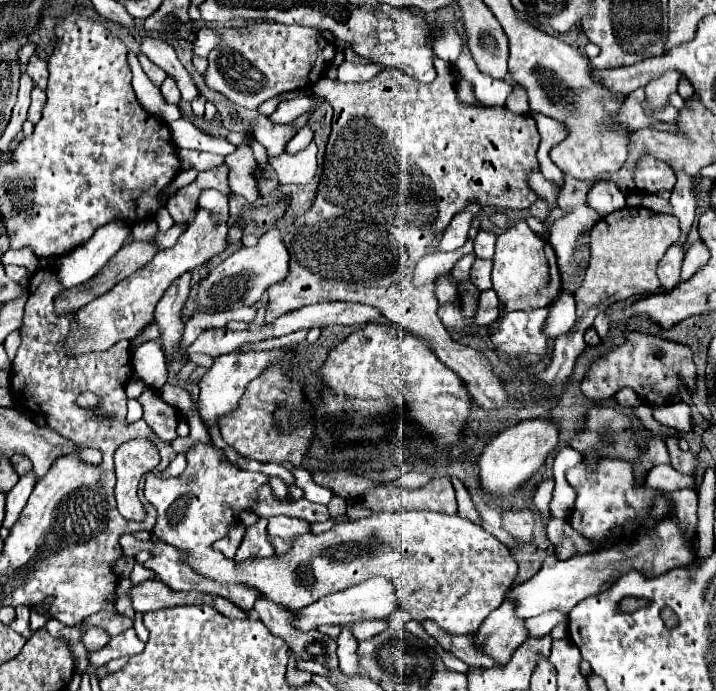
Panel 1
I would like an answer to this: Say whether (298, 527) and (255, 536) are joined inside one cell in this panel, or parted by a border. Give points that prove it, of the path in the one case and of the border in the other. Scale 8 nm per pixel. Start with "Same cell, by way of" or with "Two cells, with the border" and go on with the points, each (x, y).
Two cells, with the border (267, 518), (267, 530), (270, 534), (271, 540), (273, 541), (273, 544), (275, 545), (275, 554)

